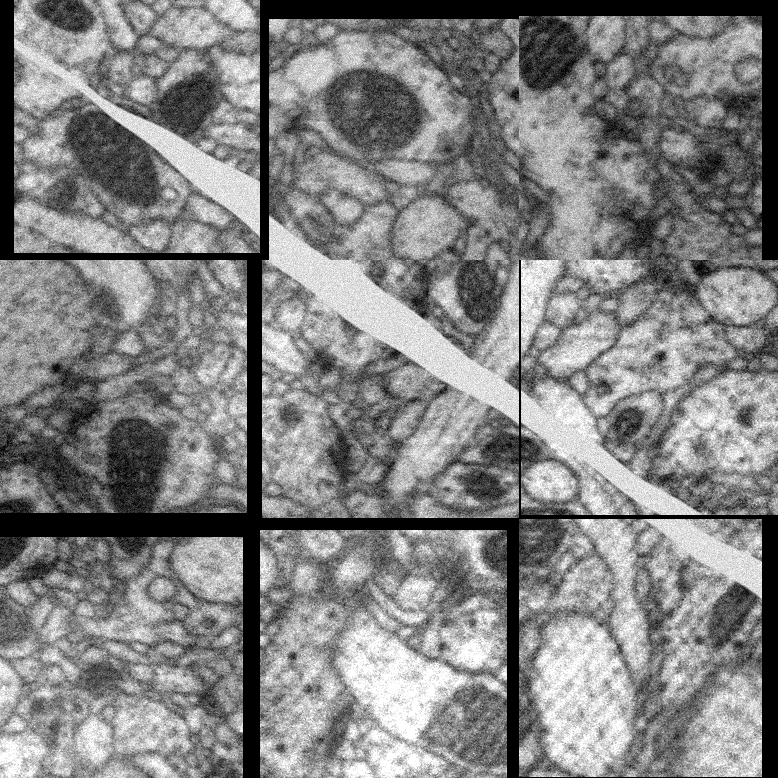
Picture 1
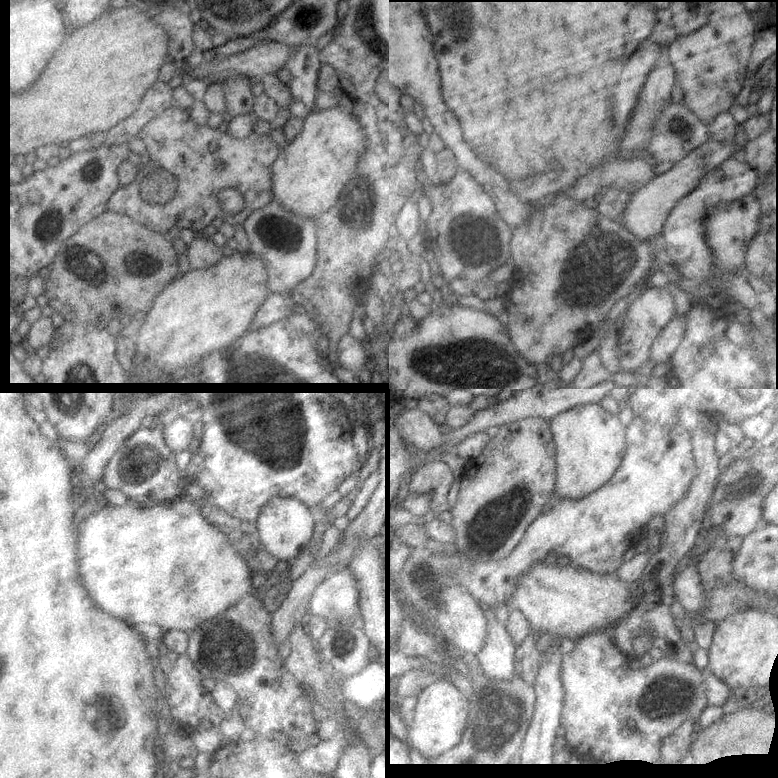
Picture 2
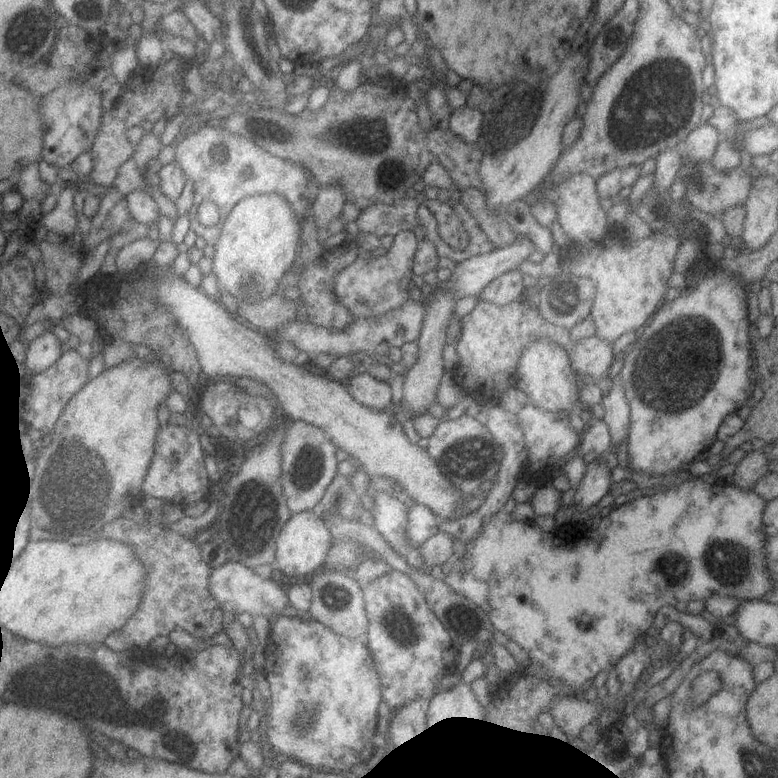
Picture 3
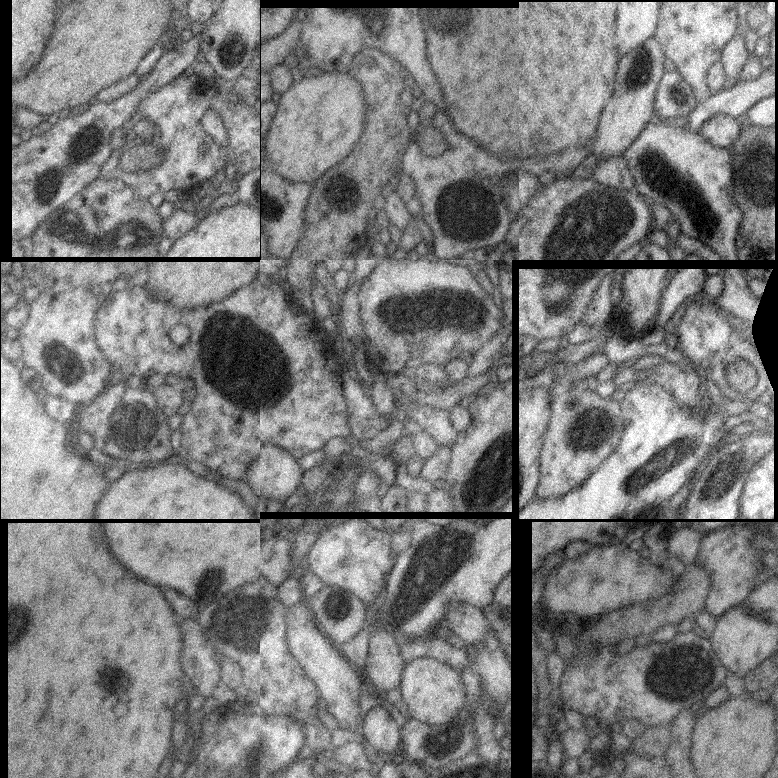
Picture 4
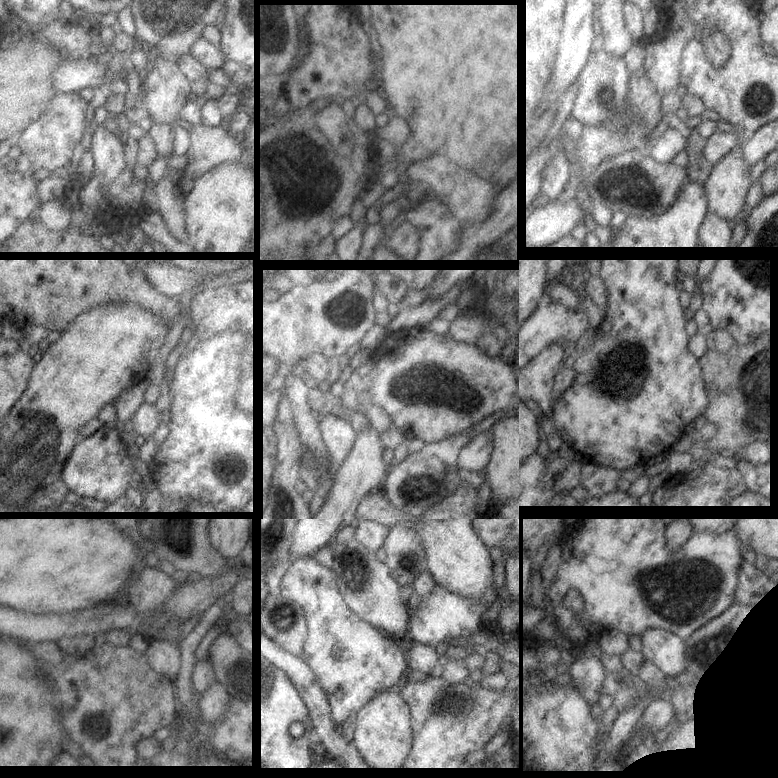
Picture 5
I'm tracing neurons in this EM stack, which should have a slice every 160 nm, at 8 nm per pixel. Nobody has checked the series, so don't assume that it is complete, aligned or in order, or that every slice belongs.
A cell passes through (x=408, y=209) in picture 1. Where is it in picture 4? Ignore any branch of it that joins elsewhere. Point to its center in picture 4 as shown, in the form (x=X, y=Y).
(x=584, y=430)

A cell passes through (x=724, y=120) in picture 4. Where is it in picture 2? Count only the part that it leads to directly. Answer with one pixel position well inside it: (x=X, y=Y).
(x=683, y=237)

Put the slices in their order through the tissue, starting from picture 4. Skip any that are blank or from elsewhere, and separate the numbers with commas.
4, 2, 5, 1, 3

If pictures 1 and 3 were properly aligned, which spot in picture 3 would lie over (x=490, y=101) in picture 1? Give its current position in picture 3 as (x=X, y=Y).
(x=691, y=474)

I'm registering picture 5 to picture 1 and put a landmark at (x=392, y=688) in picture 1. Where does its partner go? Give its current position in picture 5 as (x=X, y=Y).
(x=62, y=383)

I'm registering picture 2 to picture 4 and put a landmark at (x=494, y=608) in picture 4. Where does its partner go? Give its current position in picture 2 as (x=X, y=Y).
(x=509, y=632)

